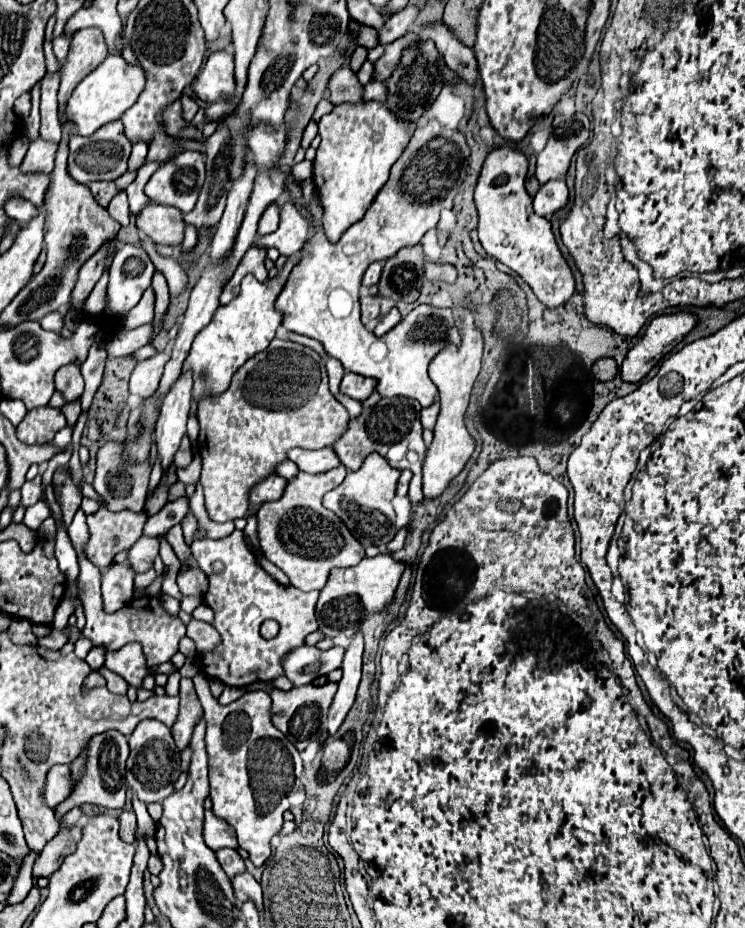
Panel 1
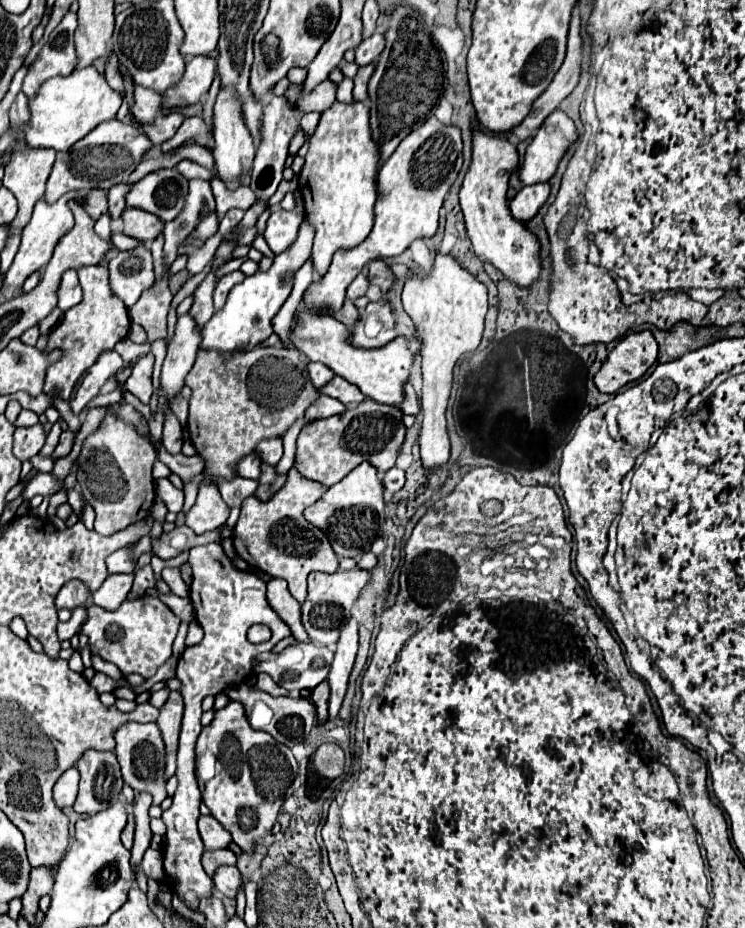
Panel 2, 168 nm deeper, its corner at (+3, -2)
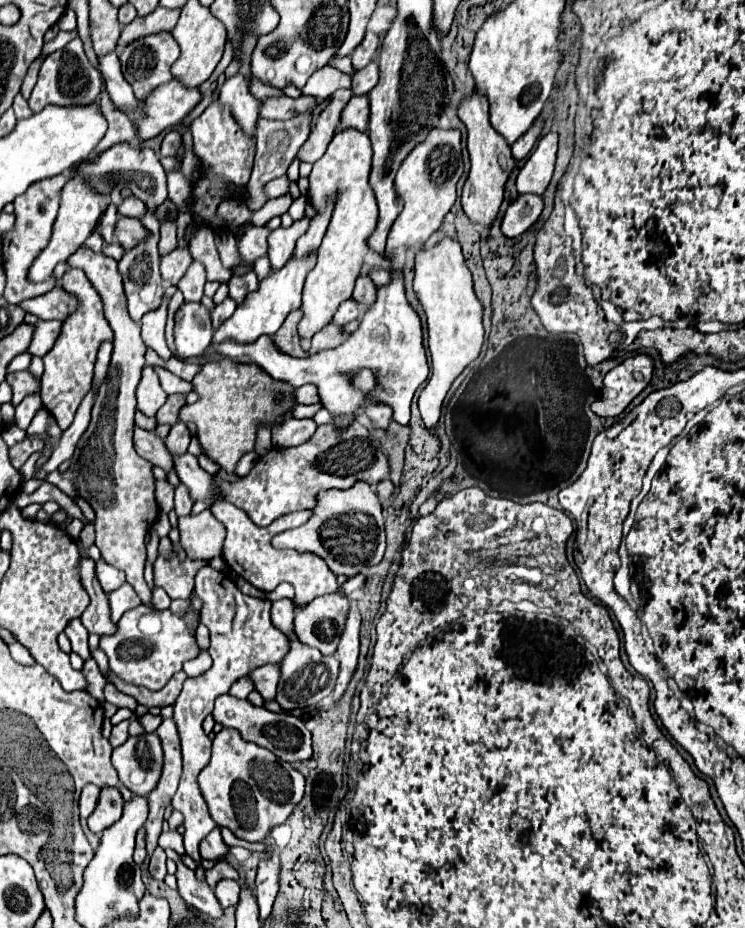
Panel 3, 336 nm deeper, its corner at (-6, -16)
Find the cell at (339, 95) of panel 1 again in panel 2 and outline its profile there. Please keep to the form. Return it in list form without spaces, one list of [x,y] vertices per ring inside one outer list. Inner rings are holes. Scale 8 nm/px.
[[[327,80],[327,82],[321,82],[311,94],[303,96],[301,94],[301,86],[291,84],[289,90],[285,92],[285,96],[293,104],[297,104],[301,112],[309,112],[309,110],[311,112],[323,112],[323,110],[327,110],[337,100],[335,98],[335,90],[337,90],[337,84],[331,82],[331,80]]]

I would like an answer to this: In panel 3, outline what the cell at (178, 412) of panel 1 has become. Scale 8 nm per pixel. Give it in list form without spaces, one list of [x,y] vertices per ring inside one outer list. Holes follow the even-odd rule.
[[[184,302],[174,314],[174,342],[182,358],[200,356],[212,342],[210,312],[200,302]]]

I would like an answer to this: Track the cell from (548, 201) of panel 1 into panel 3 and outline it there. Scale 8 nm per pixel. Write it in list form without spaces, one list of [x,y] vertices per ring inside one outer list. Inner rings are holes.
[[[520,194],[508,208],[502,218],[502,234],[506,238],[516,238],[526,232],[542,214],[542,198],[536,194]]]

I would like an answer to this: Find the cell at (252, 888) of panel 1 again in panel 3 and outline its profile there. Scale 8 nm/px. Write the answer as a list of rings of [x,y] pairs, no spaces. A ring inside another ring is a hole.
[[[220,880],[220,884],[216,884],[214,890],[218,902],[222,904],[222,908],[230,908],[238,904],[238,894],[240,894],[240,886],[234,880]]]

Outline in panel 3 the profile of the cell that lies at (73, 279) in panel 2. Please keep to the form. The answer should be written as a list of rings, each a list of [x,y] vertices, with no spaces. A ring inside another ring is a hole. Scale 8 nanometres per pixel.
[[[58,284],[56,288],[52,288],[44,296],[24,300],[20,304],[20,308],[38,316],[40,320],[64,320],[70,312],[74,312],[76,300],[74,300],[74,296],[68,296],[62,290],[62,286]]]

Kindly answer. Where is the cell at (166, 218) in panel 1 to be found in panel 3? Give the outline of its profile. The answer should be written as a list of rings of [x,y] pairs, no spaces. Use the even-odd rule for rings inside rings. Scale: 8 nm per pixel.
[[[120,216],[118,222],[116,222],[116,240],[120,242],[120,246],[124,250],[128,248],[134,248],[138,242],[146,240],[146,230],[144,226],[140,224],[140,220],[136,218],[126,218],[126,216]]]

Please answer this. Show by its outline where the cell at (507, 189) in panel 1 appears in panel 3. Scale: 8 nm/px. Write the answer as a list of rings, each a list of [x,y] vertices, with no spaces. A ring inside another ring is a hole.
[[[476,90],[470,96],[466,96],[458,106],[458,118],[464,122],[468,130],[466,148],[470,154],[470,174],[462,188],[462,208],[472,222],[478,222],[484,228],[490,228],[492,220],[500,210],[500,204],[504,198],[504,184],[508,180],[508,174],[514,168],[514,158],[510,154],[510,146],[506,144],[506,140],[490,126],[486,96],[478,94]]]

